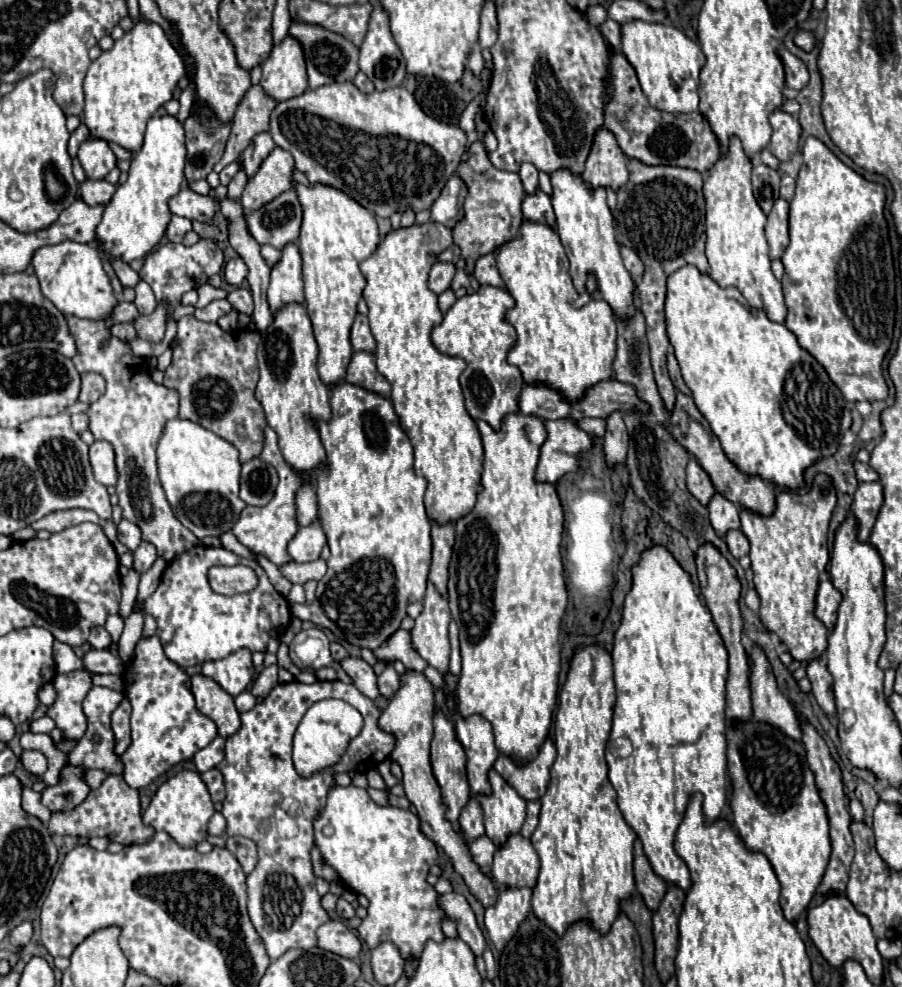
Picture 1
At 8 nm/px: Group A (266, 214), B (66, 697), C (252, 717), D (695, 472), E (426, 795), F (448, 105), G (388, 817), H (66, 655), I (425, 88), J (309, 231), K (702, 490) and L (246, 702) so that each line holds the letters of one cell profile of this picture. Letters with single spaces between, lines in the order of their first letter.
A
B
C
D K
E
F I
G
H
J
L

